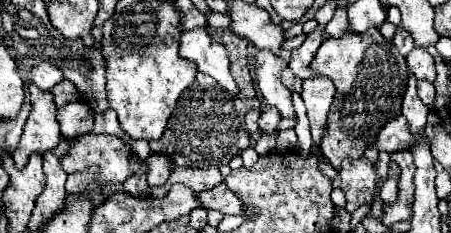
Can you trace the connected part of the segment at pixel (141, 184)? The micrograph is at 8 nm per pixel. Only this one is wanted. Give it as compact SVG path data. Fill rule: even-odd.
M140 173L140 175L130 175L126 181L124 181L124 191L126 193L132 193L134 197L146 197L148 195L148 181L146 181L146 173Z

